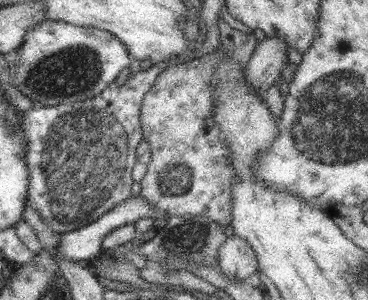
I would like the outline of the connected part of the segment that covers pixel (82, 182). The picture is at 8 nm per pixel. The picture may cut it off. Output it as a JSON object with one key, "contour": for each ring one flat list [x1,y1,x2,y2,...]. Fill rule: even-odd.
{"contour":[[190,45,188,48,190,51,180,53,180,56,175,56,173,59,154,63,146,71,134,73,120,87,112,84,92,98,75,102,67,107,62,104,51,107,34,106,28,111,17,113,26,145,24,164,28,176,27,205,48,223,50,231,61,235,84,227,112,209,113,205,127,201,128,197,131,197,130,171,137,163,136,147,143,141,139,121,143,98,152,88,158,73,165,67,188,62,192,58,196,59,196,55,191,53,195,45]]}

